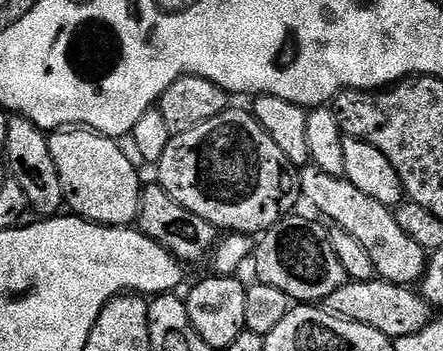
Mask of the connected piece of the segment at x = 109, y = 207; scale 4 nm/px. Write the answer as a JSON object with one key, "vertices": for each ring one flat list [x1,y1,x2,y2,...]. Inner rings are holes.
{"vertices":[[61,128,47,135,50,154,58,168,58,177,64,189,64,200,67,209,77,218,84,218,87,222,96,222,100,226,131,227,140,211,140,182,141,171,129,160,119,147,117,139,108,138,105,134,98,134,87,128]]}

